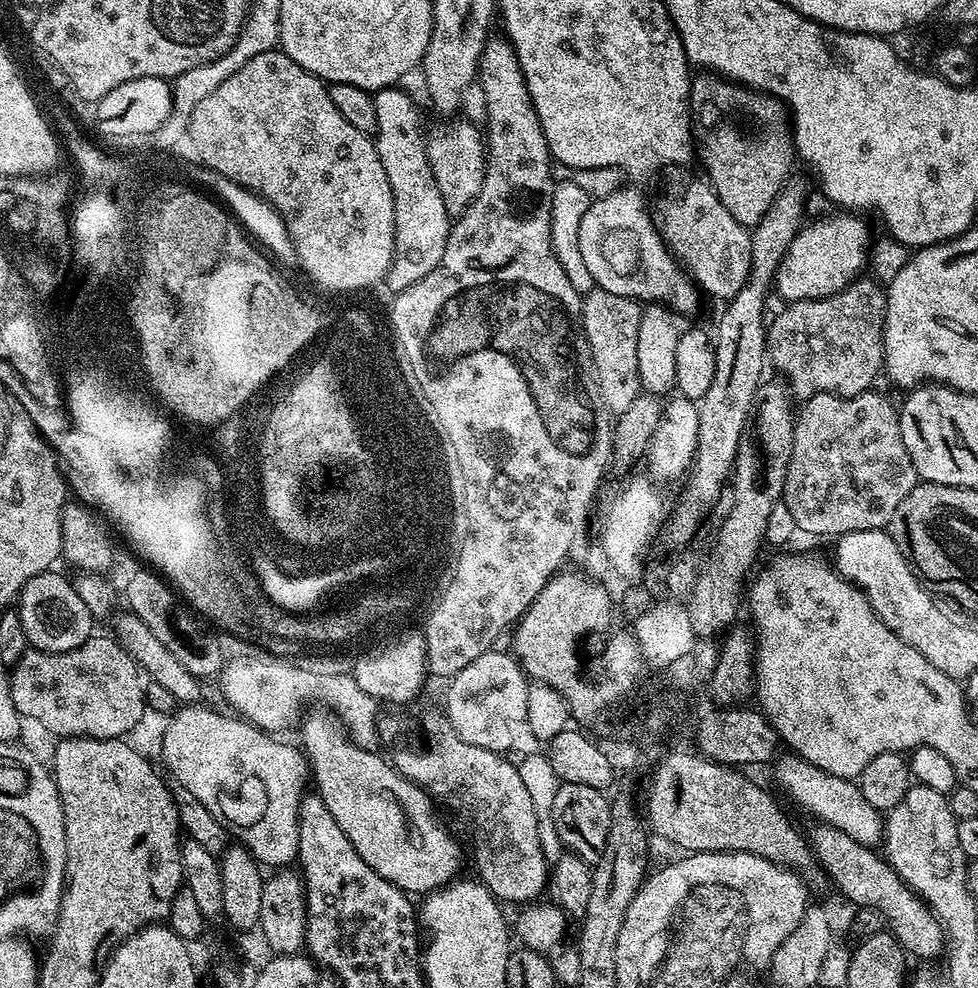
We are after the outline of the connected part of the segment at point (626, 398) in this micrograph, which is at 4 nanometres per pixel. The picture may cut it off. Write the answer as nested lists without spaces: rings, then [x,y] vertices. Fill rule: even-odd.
[[[593,287],[583,297],[580,306],[580,327],[584,329],[584,336],[588,339],[594,372],[596,368],[594,380],[602,402],[612,414],[625,412],[630,402],[634,402],[634,398],[642,392],[638,378],[638,322],[641,311],[641,305],[637,301],[610,294],[598,287]]]

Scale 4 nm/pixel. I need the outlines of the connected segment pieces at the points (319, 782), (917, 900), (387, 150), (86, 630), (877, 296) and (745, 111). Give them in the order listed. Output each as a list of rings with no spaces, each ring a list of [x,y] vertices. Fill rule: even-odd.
[[[331,711],[311,712],[303,717],[299,725],[299,747],[308,757],[308,767],[314,784],[316,780],[315,791],[322,798],[322,802],[326,802],[326,810],[334,814],[334,822],[338,822],[338,826],[342,826],[342,830],[350,838],[354,850],[362,854],[362,862],[366,862],[366,866],[373,868],[379,876],[409,894],[427,894],[453,883],[461,875],[460,848],[456,845],[455,838],[444,829],[443,822],[436,817],[436,812],[432,809],[432,797],[423,788],[401,776],[385,757],[383,760],[379,756],[379,751],[359,748]]]
[[[813,823],[813,828],[806,832],[807,842],[811,848],[815,863],[824,867],[826,875],[832,879],[832,884],[849,900],[850,903],[856,904],[857,909],[877,908],[884,915],[884,923],[890,929],[896,941],[899,942],[905,953],[921,956],[922,959],[928,960],[931,956],[938,957],[941,955],[942,949],[945,947],[945,933],[941,927],[941,923],[937,920],[935,913],[929,908],[918,893],[910,888],[891,868],[885,857],[881,855],[875,847],[863,844],[862,842],[854,842],[854,838],[847,837],[842,834],[842,830],[834,830],[834,826]]]
[[[393,86],[391,88],[382,88],[375,93],[376,109],[378,110],[378,126],[374,133],[376,141],[376,149],[378,150],[378,158],[382,158],[382,167],[386,169],[386,178],[390,178],[390,190],[394,194],[394,254],[392,255],[392,266],[388,271],[389,285],[395,285],[397,288],[409,288],[414,282],[418,282],[422,278],[426,278],[426,274],[430,274],[430,270],[434,270],[434,266],[438,266],[442,262],[442,254],[446,250],[446,242],[448,241],[448,229],[450,227],[450,217],[446,206],[442,202],[442,194],[438,194],[438,182],[434,182],[434,174],[430,170],[430,162],[426,154],[426,127],[420,121],[420,112],[416,109],[416,104],[412,101],[412,96],[408,92],[403,92],[403,87]]]
[[[56,570],[38,574],[26,582],[18,597],[18,611],[29,645],[40,652],[74,650],[94,634],[94,617],[86,602],[82,602],[75,583],[59,576]]]
[[[857,278],[850,287],[848,288],[843,288],[841,292],[838,294],[834,294],[833,296],[828,296],[827,298],[818,298],[817,300],[794,300],[788,303],[785,303],[783,305],[784,309],[781,310],[780,313],[777,314],[776,317],[773,318],[771,317],[770,323],[767,325],[766,328],[766,356],[767,359],[770,361],[771,367],[772,364],[774,367],[777,368],[779,375],[783,377],[783,379],[786,381],[793,397],[799,398],[801,401],[809,400],[811,396],[814,394],[818,394],[819,392],[833,392],[835,396],[857,396],[858,394],[862,394],[863,392],[869,391],[873,387],[872,384],[876,380],[876,375],[879,377],[881,375],[883,366],[884,366],[884,315],[886,314],[886,292],[883,287],[880,288],[878,285],[875,284],[874,281],[872,280],[864,280],[865,278]]]
[[[696,75],[691,77],[692,89],[688,91],[695,155],[698,160],[700,156],[703,175],[722,206],[751,230],[770,210],[780,189],[789,183],[794,145],[787,107],[775,96],[745,88],[723,76]]]

